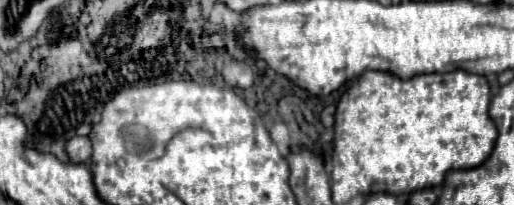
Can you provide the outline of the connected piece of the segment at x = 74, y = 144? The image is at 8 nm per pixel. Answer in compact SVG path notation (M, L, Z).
M73 136L67 144L65 144L65 152L69 156L71 162L75 164L85 164L89 162L89 156L91 156L91 142L89 138L81 138L81 136Z

